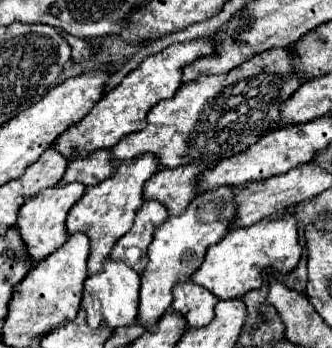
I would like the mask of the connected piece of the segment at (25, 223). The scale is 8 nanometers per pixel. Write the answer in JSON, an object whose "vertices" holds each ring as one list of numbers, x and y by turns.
{"vertices":[[70,183,70,185,54,185,50,189,44,189,38,197,28,199,22,209,20,209,20,217,18,217,18,231,22,235,22,241,28,249,28,255,32,257,34,265,40,263,42,259,46,259,50,253,54,253,56,249,60,249,66,239,68,239,68,231,66,231,66,215,72,209,72,205,84,195,84,185,80,183]]}

